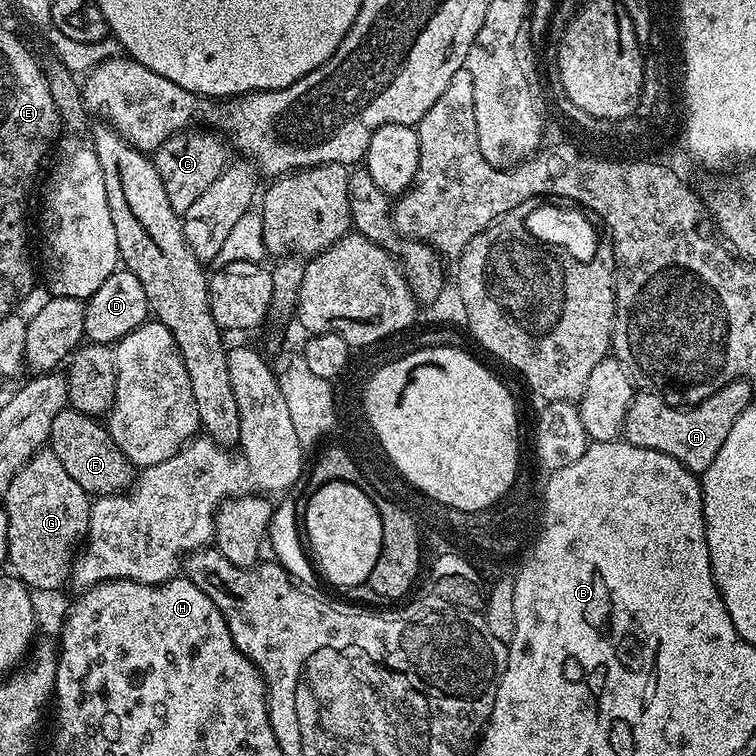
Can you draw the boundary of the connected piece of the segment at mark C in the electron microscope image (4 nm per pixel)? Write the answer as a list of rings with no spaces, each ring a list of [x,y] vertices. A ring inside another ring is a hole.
[[[196,131],[175,132],[173,136],[166,138],[154,153],[154,163],[158,170],[158,178],[162,178],[166,188],[166,198],[170,198],[173,210],[181,214],[190,210],[190,206],[194,206],[198,198],[202,198],[202,190],[206,190],[206,186],[220,176],[230,158],[225,141],[215,131]]]

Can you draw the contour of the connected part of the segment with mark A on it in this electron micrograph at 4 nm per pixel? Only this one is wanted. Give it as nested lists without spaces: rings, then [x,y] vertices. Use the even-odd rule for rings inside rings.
[[[741,378],[730,382],[701,404],[677,406],[669,404],[657,392],[637,391],[624,419],[623,439],[639,448],[670,454],[682,466],[694,473],[703,474],[710,462],[714,462],[718,450],[722,450],[722,442],[726,442],[726,434],[730,434],[730,426],[734,426],[738,414],[745,412],[753,403],[752,392],[753,385]]]

